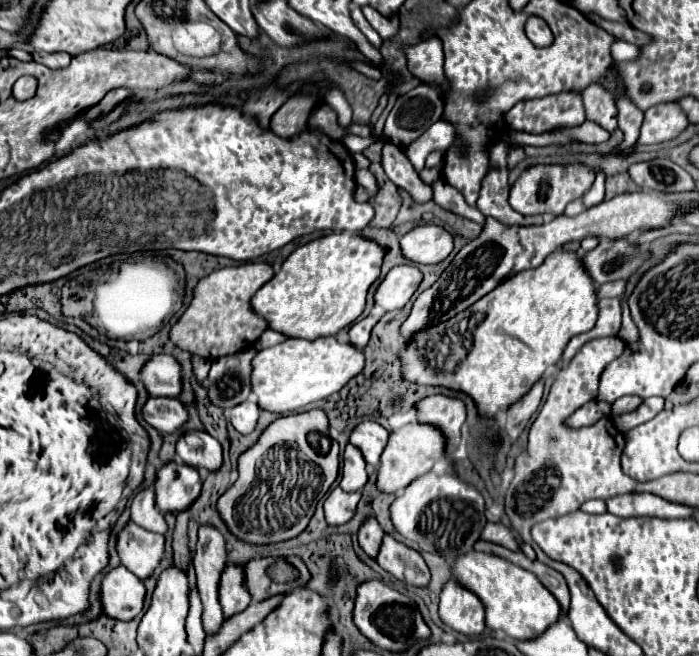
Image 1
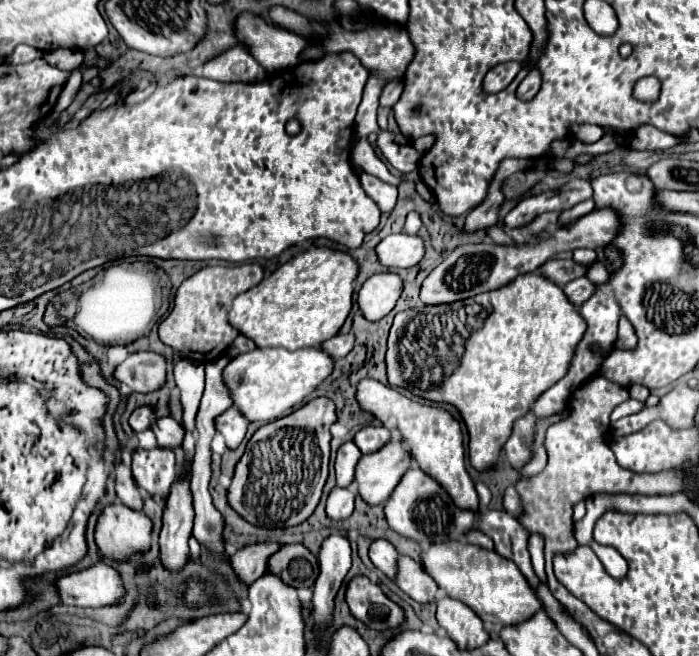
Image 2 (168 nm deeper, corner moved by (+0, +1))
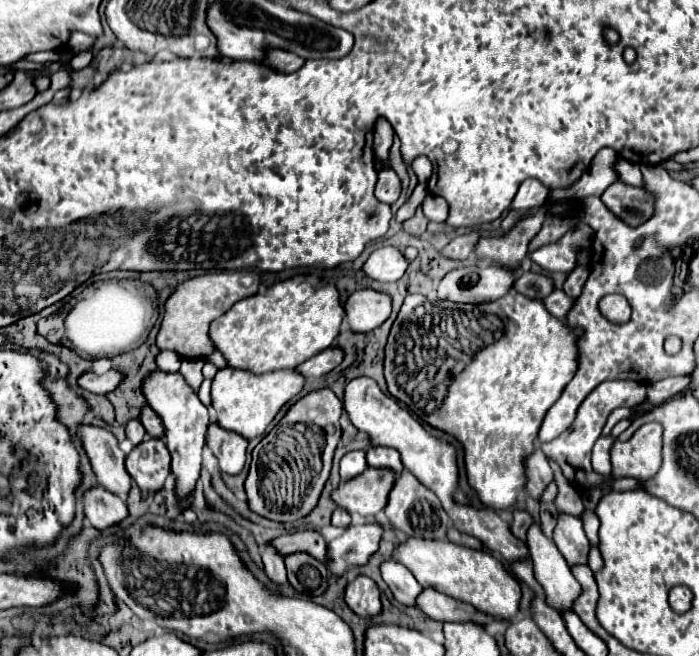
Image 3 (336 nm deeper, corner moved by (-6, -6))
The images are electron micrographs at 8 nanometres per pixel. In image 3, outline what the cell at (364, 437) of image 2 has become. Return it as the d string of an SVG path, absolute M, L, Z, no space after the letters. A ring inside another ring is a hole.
M370 447L366 451L366 459L370 467L390 467L396 473L400 473L404 469L402 461L400 461L400 453L392 447Z

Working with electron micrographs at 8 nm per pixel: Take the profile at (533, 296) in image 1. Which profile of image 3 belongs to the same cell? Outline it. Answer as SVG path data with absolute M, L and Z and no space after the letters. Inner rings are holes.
M510 291L502 299L496 299L490 303L480 303L480 305L466 305L466 303L452 303L452 301L428 301L422 295L410 295L410 297L406 297L406 301L392 325L392 331L390 331L390 337L386 343L384 373L386 373L388 391L392 393L392 397L396 397L398 401L404 401L426 423L454 435L462 443L468 483L478 491L478 497L482 499L482 503L486 503L494 509L508 509L514 505L518 489L524 489L522 461L534 449L534 439L538 437L538 429L540 429L540 423L542 423L546 411L558 401L562 389L572 381L572 377L578 371L580 353L578 353L576 341L578 341L576 331L572 327L568 327L568 323L564 323L562 319L550 315L548 309L544 307L544 301L530 299L518 291Z

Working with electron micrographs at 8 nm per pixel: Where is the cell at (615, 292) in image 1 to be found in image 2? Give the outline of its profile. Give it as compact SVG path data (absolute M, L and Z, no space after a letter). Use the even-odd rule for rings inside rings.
M580 276L580 278L576 278L576 280L570 280L566 286L562 286L566 298L568 298L574 306L584 304L584 302L592 296L594 288L596 288L596 286L594 286L586 276Z

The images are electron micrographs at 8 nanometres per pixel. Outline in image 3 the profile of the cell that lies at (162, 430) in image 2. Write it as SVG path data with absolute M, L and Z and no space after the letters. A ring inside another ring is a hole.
M144 407L142 415L140 415L140 421L142 421L146 433L148 433L152 439L162 439L162 437L164 437L164 425L162 425L162 421L158 419L158 415L156 415L154 409Z

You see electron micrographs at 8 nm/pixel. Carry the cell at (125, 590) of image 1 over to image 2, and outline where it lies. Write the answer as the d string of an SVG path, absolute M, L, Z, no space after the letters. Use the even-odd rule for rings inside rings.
M98 562L86 570L62 574L56 580L60 602L66 606L100 608L122 598L122 582L108 562Z

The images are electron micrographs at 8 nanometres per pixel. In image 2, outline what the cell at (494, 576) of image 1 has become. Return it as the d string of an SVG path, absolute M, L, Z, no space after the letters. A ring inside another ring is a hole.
M468 542L430 544L420 552L420 564L450 598L456 598L470 606L484 622L502 626L518 624L540 610L540 600L518 566L498 556L494 550L472 546Z

